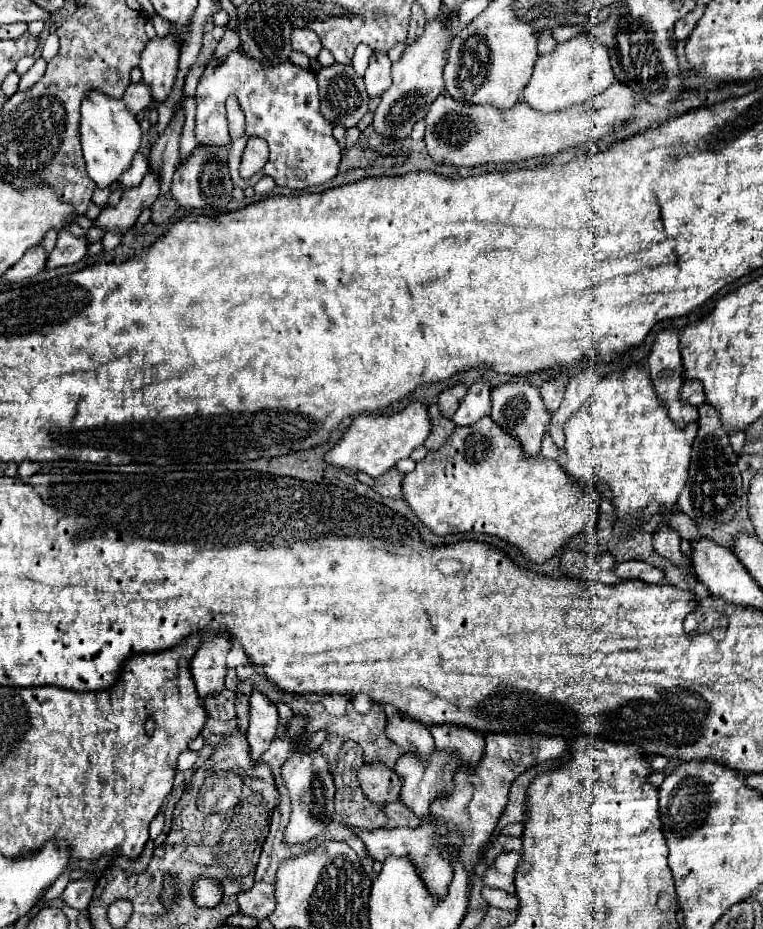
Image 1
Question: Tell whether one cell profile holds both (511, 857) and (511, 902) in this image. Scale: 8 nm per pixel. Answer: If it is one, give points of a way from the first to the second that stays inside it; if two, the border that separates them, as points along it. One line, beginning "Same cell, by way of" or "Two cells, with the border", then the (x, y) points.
Two cells, with the border (485, 886), (500, 889), (501, 891), (505, 891), (505, 893), (509, 893), (510, 895), (516, 895)

